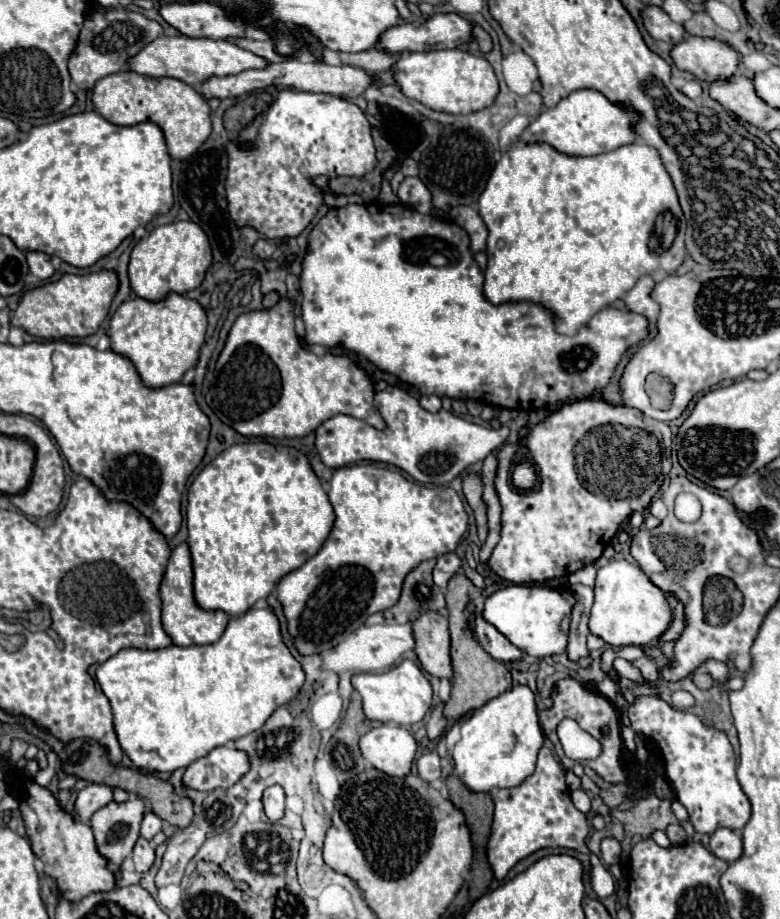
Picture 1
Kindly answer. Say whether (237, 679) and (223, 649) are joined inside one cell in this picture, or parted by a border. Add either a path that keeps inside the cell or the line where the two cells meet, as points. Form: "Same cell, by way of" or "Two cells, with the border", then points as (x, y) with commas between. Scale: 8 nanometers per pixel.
Same cell, by way of (227, 671)

